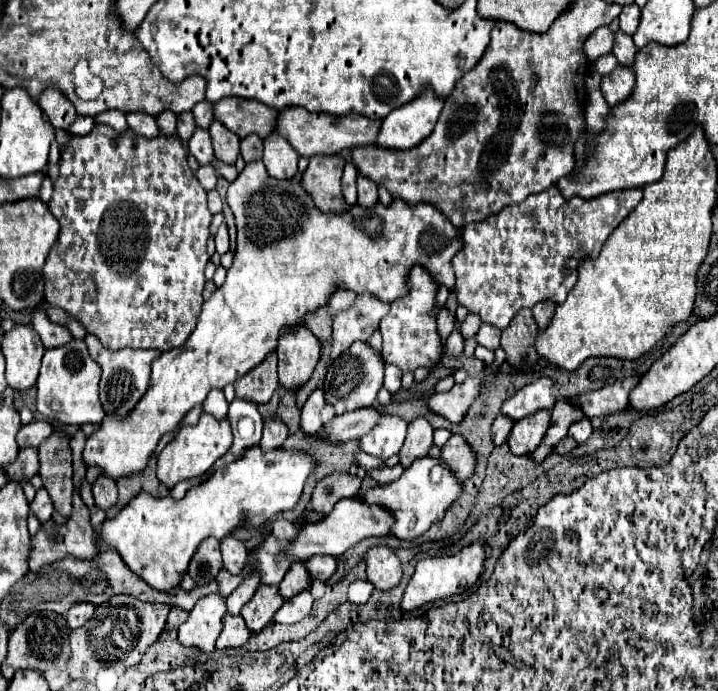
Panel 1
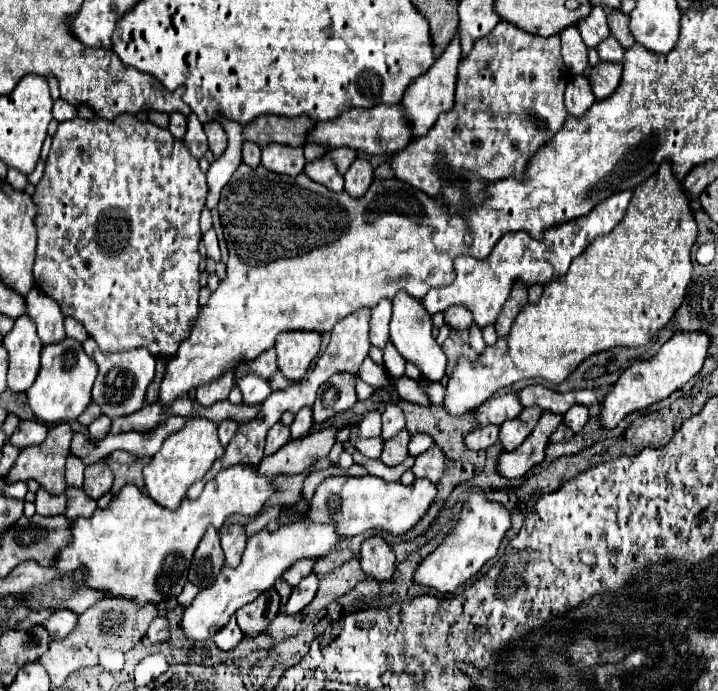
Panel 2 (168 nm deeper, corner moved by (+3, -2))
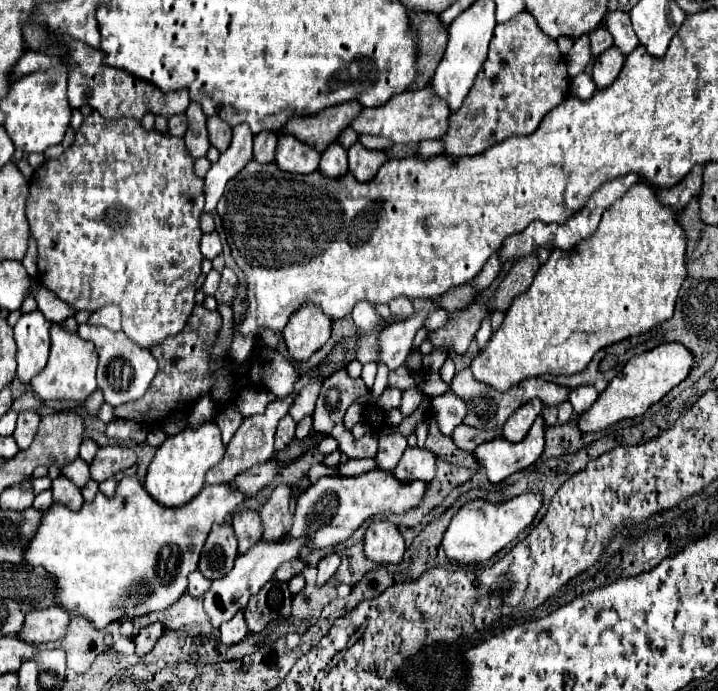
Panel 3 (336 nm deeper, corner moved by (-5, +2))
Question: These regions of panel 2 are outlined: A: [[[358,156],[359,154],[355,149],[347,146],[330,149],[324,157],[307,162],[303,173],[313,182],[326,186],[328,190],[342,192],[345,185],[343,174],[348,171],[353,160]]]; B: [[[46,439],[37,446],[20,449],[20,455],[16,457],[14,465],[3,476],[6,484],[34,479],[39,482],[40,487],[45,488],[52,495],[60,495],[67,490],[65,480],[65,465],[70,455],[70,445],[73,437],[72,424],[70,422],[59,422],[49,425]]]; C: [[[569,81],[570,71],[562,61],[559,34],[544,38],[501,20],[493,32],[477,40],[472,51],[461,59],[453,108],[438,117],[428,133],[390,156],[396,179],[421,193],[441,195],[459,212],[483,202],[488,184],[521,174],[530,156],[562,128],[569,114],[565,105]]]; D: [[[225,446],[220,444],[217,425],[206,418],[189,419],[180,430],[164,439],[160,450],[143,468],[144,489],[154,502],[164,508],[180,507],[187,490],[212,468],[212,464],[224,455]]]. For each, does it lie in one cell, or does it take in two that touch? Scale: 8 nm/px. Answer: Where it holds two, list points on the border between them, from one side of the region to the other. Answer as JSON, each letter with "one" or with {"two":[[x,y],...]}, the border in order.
{"A":{"two":[[324,156],[334,163],[336,169],[342,175]]},"B":"one","C":"one","D":"one"}

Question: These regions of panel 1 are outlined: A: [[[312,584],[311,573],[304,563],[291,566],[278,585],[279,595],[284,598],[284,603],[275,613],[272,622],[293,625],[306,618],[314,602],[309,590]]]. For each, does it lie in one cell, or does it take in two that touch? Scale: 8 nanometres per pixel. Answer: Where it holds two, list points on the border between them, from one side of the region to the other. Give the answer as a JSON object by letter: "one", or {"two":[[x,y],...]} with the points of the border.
{"A":{"two":[[308,589],[304,589],[284,600]]}}

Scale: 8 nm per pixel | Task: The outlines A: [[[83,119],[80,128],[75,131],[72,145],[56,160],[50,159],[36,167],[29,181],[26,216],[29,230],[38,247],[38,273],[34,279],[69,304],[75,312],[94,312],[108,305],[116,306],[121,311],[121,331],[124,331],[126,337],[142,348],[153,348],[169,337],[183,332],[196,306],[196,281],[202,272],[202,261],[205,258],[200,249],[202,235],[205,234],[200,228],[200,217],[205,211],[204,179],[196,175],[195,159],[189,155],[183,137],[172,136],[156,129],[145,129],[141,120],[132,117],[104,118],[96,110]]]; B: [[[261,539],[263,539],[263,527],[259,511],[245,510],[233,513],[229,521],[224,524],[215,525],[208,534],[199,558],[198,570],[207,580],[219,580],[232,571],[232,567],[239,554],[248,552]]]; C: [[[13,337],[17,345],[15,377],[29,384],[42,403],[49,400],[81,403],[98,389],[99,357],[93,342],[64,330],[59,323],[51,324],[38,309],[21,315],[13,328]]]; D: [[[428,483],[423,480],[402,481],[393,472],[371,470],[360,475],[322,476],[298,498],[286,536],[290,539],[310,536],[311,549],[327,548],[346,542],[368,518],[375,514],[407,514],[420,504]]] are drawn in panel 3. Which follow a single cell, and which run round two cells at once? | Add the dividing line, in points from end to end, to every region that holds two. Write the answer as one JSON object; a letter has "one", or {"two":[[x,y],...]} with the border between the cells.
{"A":"one","B":{"two":[[230,520],[235,537],[239,553]]},"C":{"two":[[52,324],[48,330],[50,347],[47,360],[43,368],[29,384]]},"D":"one"}

